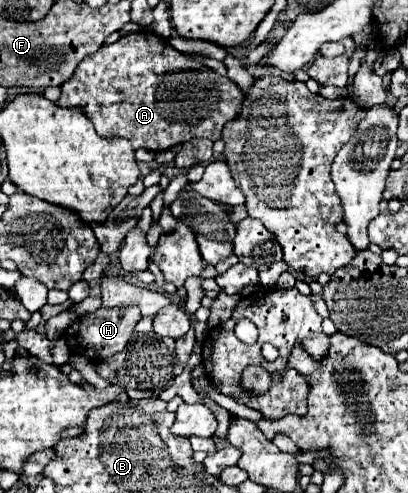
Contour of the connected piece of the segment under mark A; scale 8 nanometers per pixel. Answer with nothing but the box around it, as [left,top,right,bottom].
[59,30,243,152]

